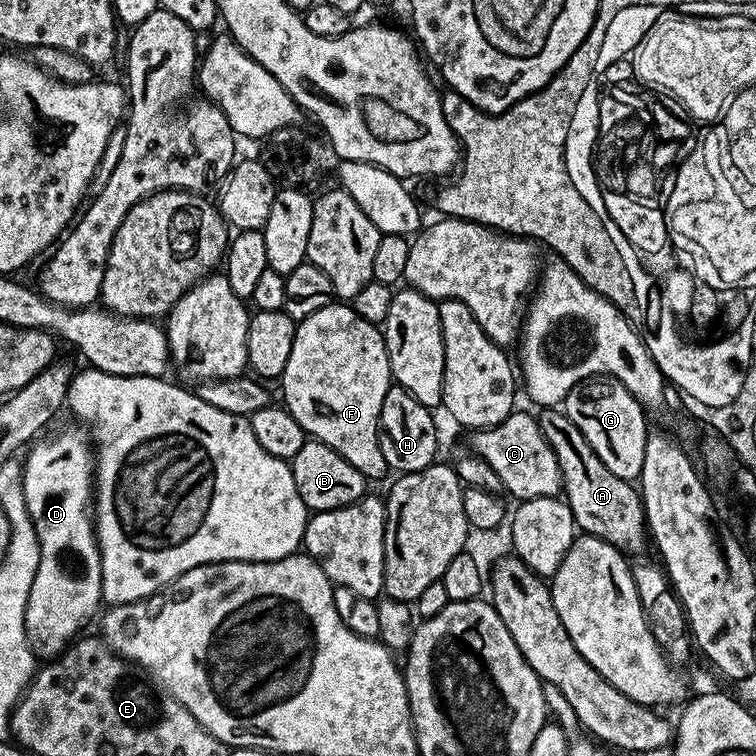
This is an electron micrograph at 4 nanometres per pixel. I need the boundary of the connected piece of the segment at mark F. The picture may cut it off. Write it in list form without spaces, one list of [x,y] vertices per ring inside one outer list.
[[[334,302],[330,306],[322,306],[322,310],[314,310],[314,314],[310,314],[307,318],[297,323],[296,333],[294,334],[294,347],[290,350],[290,362],[282,377],[282,383],[284,383],[284,400],[282,399],[282,404],[298,422],[298,426],[302,426],[304,433],[311,439],[320,440],[326,446],[333,448],[342,458],[346,458],[346,462],[350,462],[350,466],[354,466],[354,470],[362,473],[365,481],[372,482],[372,480],[382,479],[384,475],[389,475],[390,472],[386,458],[382,458],[380,415],[382,414],[382,398],[386,398],[386,390],[393,382],[390,362],[388,361],[388,351],[384,345],[383,331],[377,325],[366,322],[366,318],[358,315],[353,310],[351,303]]]

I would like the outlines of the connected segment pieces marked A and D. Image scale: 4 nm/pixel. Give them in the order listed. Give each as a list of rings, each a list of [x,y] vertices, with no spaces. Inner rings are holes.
[[[544,410],[539,413],[540,429],[554,454],[558,458],[560,473],[564,479],[563,499],[570,506],[577,529],[589,536],[597,536],[610,546],[625,554],[631,554],[643,540],[646,540],[644,502],[640,493],[629,481],[618,478],[594,454],[590,442],[582,438],[582,430],[574,426],[560,410]]]
[[[75,427],[64,428],[45,440],[37,439],[27,449],[28,457],[22,460],[24,501],[26,510],[30,512],[30,522],[34,522],[40,547],[38,574],[34,574],[30,598],[26,598],[24,629],[32,655],[40,662],[55,660],[64,653],[69,644],[85,631],[83,628],[91,622],[92,615],[101,611],[102,605],[100,547],[96,544],[94,512],[90,507],[94,500],[94,448],[89,433],[83,427]]]

